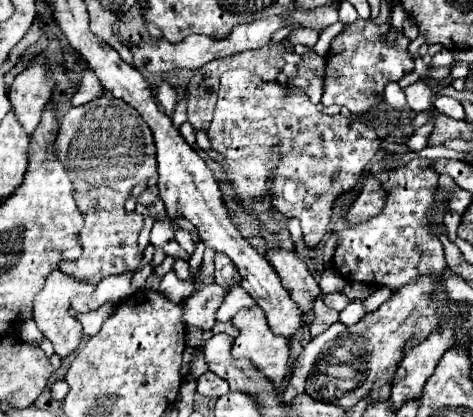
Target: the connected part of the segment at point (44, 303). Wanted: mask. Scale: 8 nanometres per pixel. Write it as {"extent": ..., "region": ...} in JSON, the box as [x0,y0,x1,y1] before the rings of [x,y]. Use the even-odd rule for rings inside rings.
{"extent":[34,270,88,358],"region":[[[56,270],[56,272],[52,272],[52,276],[48,276],[42,292],[36,294],[36,300],[34,300],[34,320],[38,324],[38,330],[44,334],[44,338],[52,342],[54,352],[60,358],[66,358],[68,354],[72,354],[80,346],[80,340],[84,336],[82,324],[70,314],[72,298],[76,298],[84,290],[88,290],[84,282],[76,282],[72,276]]]}

